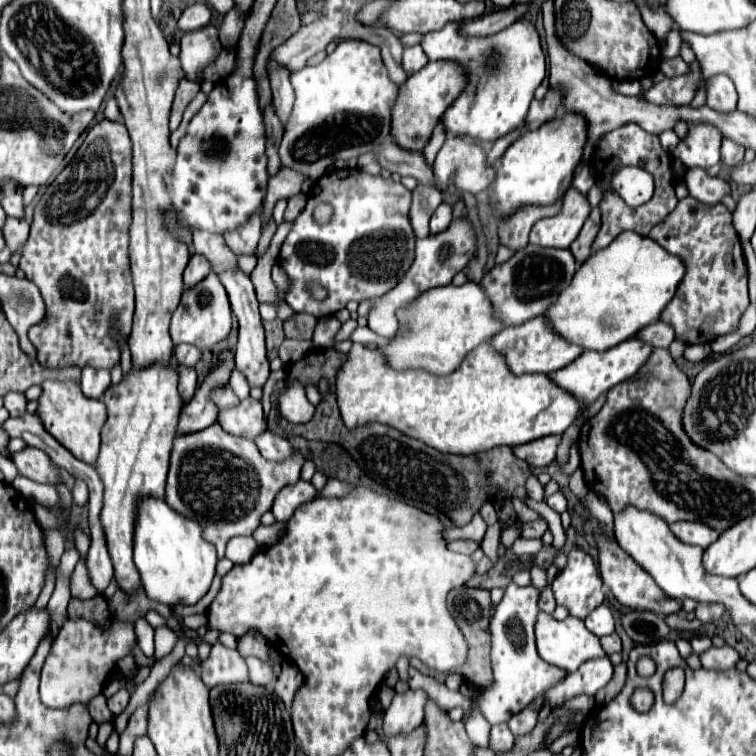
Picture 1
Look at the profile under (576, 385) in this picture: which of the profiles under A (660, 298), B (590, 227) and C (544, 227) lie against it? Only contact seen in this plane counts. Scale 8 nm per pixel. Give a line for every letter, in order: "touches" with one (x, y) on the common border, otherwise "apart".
A: touches (609, 347)
B: apart
C: apart

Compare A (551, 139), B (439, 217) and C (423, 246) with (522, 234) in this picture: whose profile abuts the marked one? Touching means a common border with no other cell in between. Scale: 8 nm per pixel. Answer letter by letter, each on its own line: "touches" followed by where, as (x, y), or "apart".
A: touches (527, 206)
B: apart
C: apart

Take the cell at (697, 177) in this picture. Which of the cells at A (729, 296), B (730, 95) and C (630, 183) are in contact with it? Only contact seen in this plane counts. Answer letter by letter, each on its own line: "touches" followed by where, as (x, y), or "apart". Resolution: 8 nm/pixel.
A: touches (702, 202)
B: apart
C: apart

